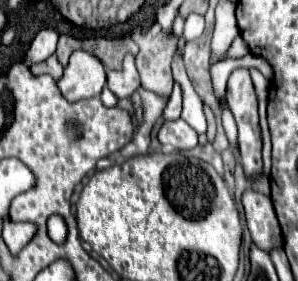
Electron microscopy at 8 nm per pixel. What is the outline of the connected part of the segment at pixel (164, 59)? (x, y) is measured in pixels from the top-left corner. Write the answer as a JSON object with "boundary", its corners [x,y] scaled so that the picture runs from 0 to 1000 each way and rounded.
{"boundary":[[[510,85],[483,114],[450,107],[443,135],[470,164],[470,185],[456,199],[456,242],[470,256],[477,313],[530,342],[570,349],[584,306],[577,206],[604,135],[544,114],[530,85]]]}

